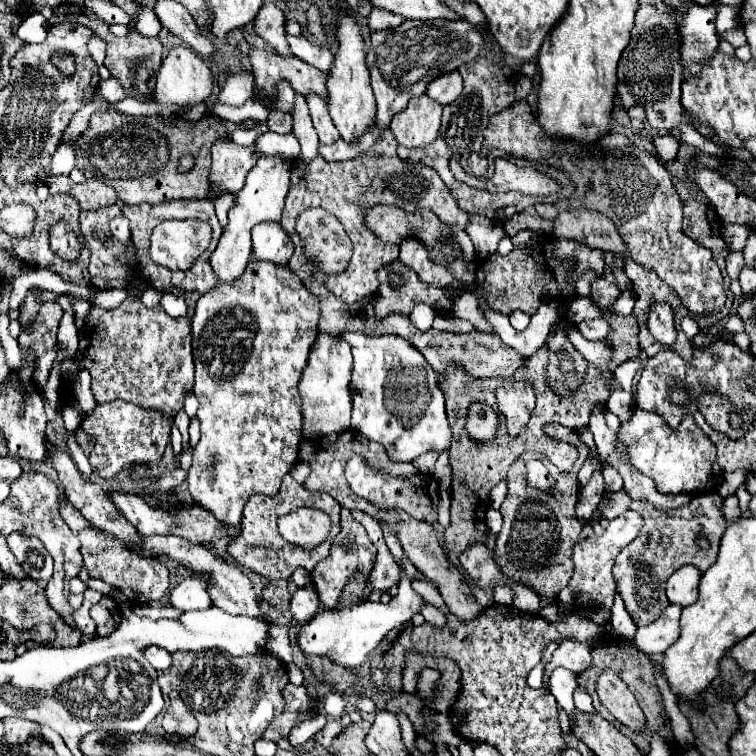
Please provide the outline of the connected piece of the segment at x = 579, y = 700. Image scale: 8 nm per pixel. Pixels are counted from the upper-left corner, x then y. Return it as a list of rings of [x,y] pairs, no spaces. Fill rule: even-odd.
[[[575,689],[575,707],[587,715],[595,715],[595,709],[591,705],[591,697],[583,689]]]

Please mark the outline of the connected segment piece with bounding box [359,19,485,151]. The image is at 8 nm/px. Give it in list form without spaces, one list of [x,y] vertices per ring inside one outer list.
[[[407,19],[393,29],[373,31],[369,37],[365,63],[371,75],[373,95],[377,99],[377,121],[371,133],[363,137],[363,145],[359,145],[359,149],[367,151],[369,147],[373,147],[375,139],[379,137],[379,129],[389,127],[391,117],[403,111],[413,95],[423,93],[431,79],[457,71],[461,65],[467,65],[469,61],[473,63],[481,55],[483,43],[485,39],[469,21]]]

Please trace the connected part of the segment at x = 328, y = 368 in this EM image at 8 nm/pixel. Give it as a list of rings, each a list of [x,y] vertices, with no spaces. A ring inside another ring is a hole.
[[[319,333],[307,359],[307,367],[299,381],[303,399],[303,437],[319,439],[329,433],[351,429],[351,345],[341,337]]]

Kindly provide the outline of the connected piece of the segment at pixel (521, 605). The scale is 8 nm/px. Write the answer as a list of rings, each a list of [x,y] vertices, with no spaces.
[[[519,585],[517,591],[515,591],[513,605],[515,605],[519,611],[525,611],[525,613],[537,613],[539,595],[537,595],[533,589],[527,589],[525,585]]]

